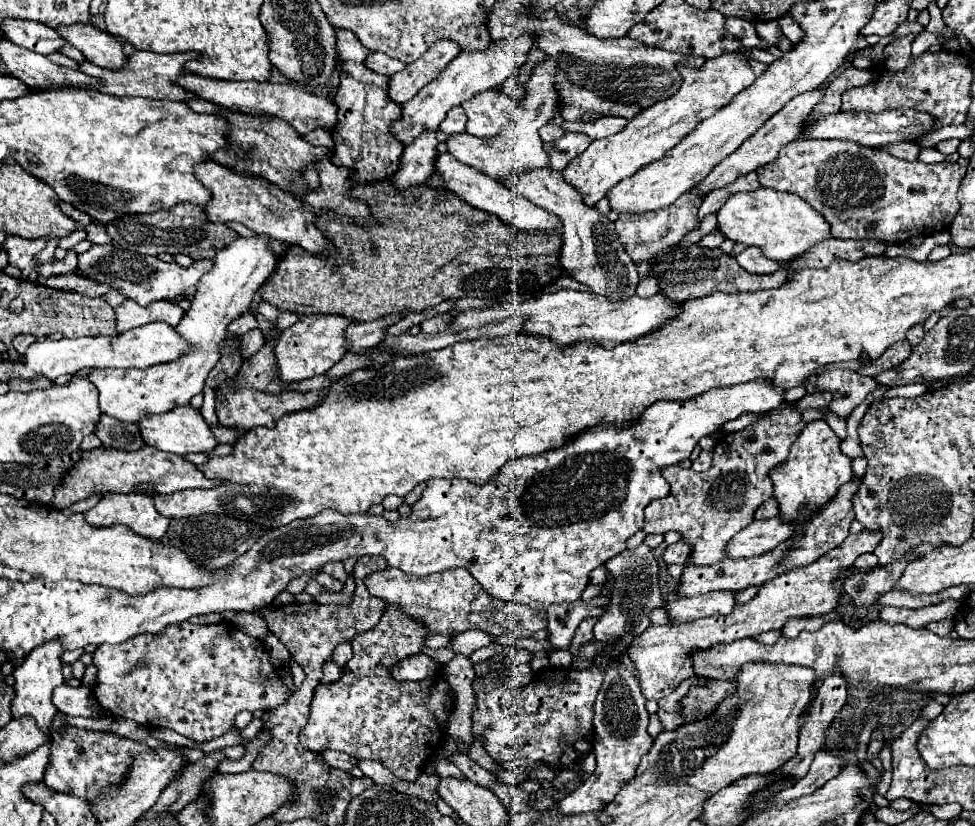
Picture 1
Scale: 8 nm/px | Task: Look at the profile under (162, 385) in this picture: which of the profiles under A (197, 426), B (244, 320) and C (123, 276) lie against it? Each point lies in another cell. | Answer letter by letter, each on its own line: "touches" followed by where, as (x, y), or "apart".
A: touches (161, 413)
B: touches (235, 319)
C: touches (200, 278)

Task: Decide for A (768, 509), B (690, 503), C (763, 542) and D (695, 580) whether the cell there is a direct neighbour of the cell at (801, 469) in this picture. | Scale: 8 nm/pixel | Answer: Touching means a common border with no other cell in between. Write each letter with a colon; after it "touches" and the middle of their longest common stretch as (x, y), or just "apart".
A: touches (777, 504)
B: touches (783, 461)
C: touches (789, 522)
D: touches (819, 511)

